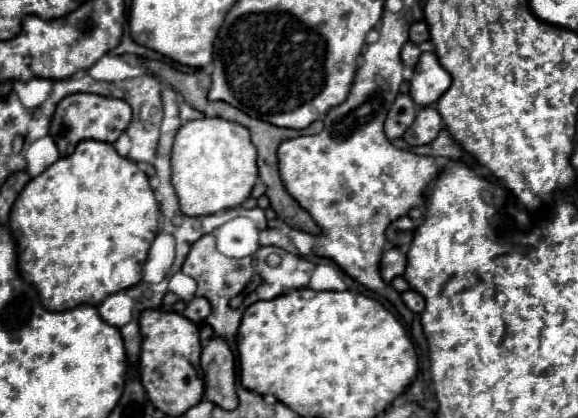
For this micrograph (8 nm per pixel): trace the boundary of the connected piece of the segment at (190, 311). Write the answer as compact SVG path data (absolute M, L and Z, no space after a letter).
M193 298L193 300L187 302L183 316L189 318L191 322L195 322L195 324L201 324L209 316L209 312L211 312L211 304L209 304L207 298Z

